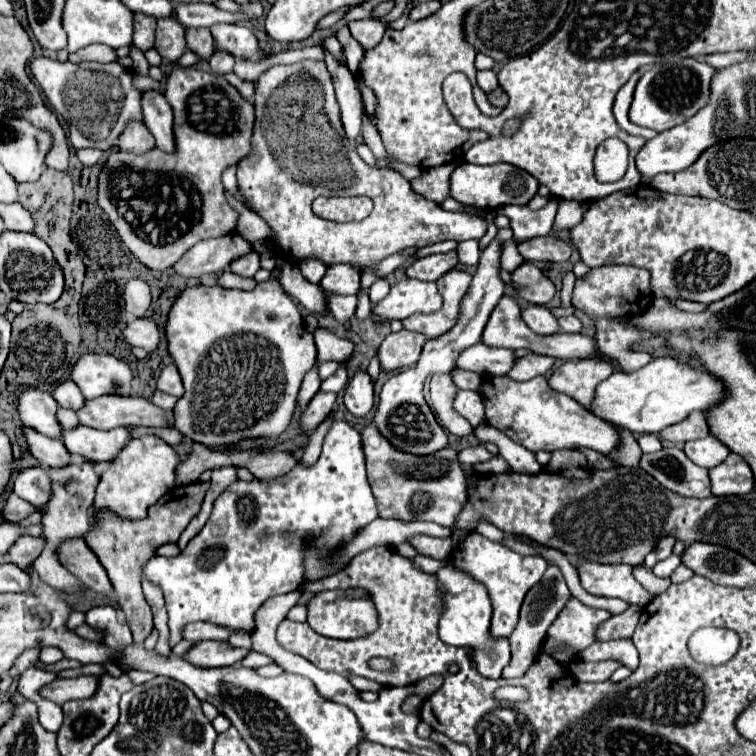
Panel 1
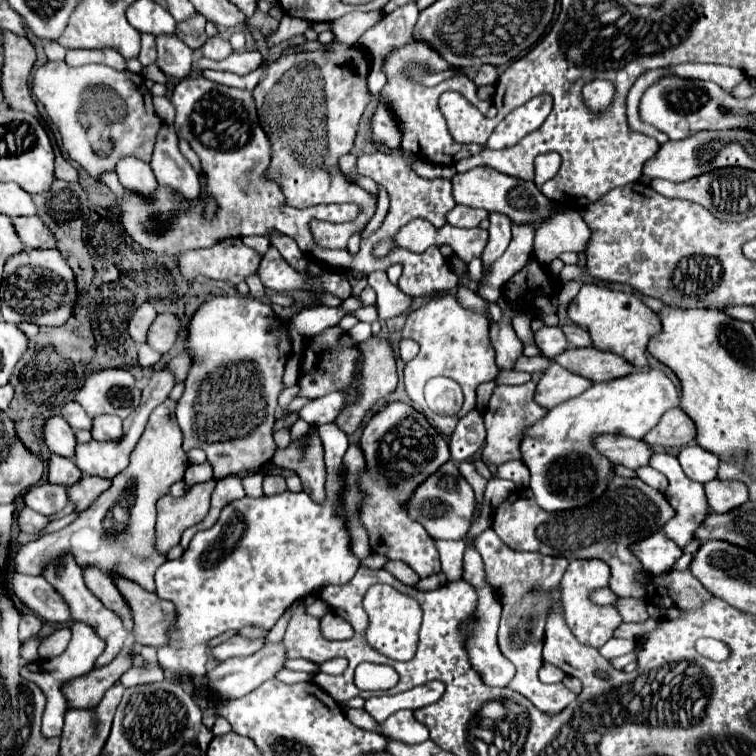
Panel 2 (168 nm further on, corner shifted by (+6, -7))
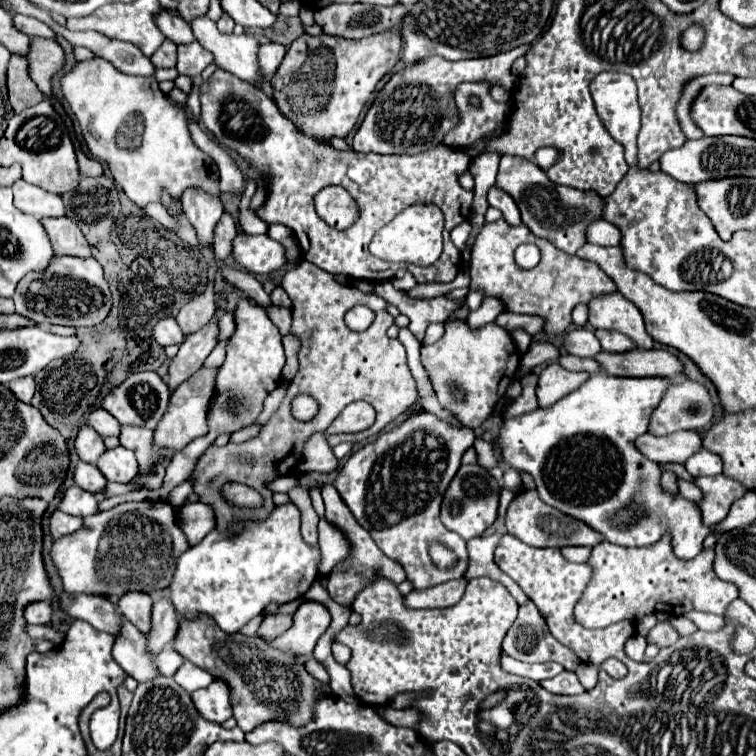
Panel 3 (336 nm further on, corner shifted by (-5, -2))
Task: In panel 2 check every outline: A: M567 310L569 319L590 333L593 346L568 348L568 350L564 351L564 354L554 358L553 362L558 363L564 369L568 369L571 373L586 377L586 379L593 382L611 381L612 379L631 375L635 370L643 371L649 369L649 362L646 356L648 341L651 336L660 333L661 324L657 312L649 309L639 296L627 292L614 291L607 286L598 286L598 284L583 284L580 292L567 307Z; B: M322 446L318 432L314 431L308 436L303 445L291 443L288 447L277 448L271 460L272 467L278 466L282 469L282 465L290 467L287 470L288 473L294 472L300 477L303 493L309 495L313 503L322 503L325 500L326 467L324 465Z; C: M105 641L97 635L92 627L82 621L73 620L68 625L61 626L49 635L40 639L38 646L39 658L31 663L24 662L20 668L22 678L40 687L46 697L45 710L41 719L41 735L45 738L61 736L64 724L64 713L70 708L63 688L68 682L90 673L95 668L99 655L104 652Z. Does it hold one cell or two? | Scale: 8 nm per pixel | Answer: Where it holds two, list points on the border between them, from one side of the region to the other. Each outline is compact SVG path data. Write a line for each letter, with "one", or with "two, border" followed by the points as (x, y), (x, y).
A: two, border (593, 346), (619, 354), (635, 369)
B: one
C: two, border (68, 625), (70, 637), (65, 648), (51, 658), (39, 658)

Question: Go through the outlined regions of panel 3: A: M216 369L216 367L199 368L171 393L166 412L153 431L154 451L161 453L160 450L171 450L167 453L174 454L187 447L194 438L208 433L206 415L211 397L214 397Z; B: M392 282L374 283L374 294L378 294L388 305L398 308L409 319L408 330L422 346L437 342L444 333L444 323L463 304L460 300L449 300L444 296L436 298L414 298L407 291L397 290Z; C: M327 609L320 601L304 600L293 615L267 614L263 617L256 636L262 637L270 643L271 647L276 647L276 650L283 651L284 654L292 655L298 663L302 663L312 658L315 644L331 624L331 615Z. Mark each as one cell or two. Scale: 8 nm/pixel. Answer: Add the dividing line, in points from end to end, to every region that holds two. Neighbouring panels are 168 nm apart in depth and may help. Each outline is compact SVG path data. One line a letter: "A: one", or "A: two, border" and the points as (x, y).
A: one
B: two, border (443, 323), (433, 322), (425, 330), (420, 343)
C: two, border (292, 615), (291, 624), (270, 642)

